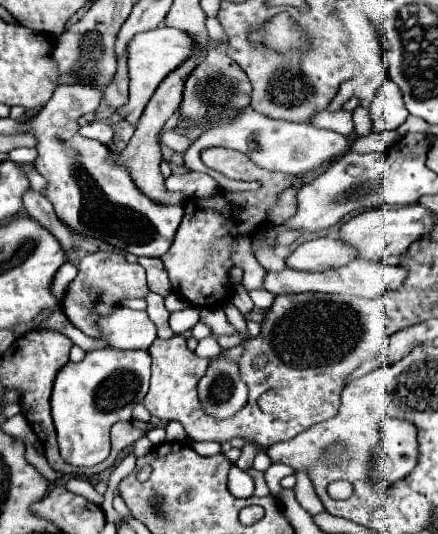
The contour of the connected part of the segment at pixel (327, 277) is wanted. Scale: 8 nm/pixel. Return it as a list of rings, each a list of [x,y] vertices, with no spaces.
[[[350,261],[340,269],[330,269],[322,273],[308,273],[308,271],[294,271],[284,269],[280,273],[266,273],[264,289],[274,295],[288,295],[288,293],[340,293],[340,295],[356,295],[374,299],[380,297],[384,291],[394,291],[402,287],[402,279],[406,279],[406,267],[392,267],[384,263],[372,261]]]

